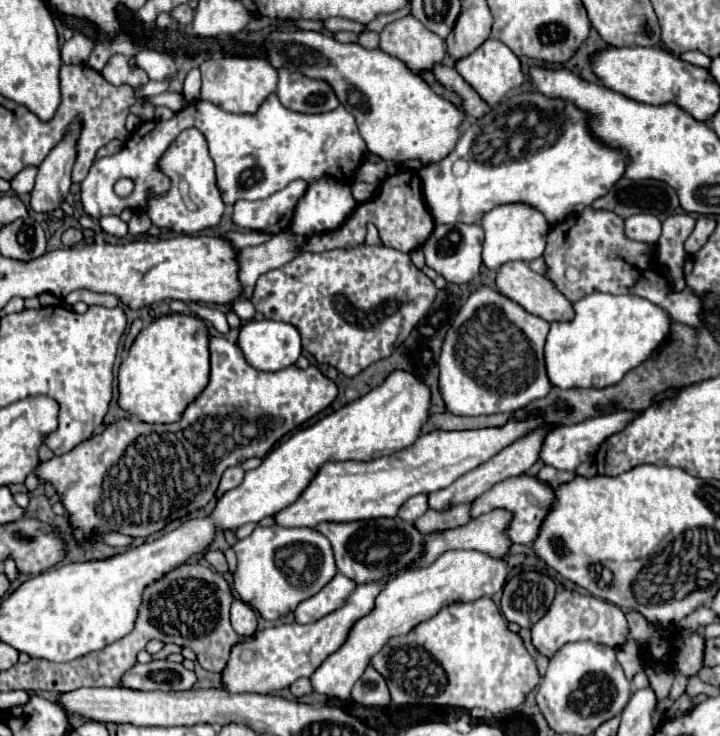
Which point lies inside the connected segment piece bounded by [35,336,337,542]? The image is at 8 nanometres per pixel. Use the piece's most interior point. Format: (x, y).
(134, 478)

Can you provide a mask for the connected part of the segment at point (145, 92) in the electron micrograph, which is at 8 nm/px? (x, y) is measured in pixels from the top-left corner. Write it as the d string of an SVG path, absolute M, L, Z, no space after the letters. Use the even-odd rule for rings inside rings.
M163 80L163 82L147 82L137 94L141 94L141 96L157 96L157 94L161 94L161 92L165 92L167 88L169 88L169 80Z

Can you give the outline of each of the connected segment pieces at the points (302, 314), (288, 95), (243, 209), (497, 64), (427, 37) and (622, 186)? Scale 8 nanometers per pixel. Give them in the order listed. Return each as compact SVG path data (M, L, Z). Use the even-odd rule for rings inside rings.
M359 244L347 250L329 250L321 254L303 252L281 268L261 274L255 282L251 302L267 320L293 324L301 332L303 348L315 356L319 364L329 364L345 376L355 376L369 364L387 358L427 314L437 288L409 258L409 254L389 246Z
M279 70L279 84L275 94L285 108L295 112L319 114L335 110L339 106L337 96L327 82L311 80L291 70Z
M293 180L283 190L263 200L237 200L233 206L233 222L245 230L259 230L267 234L285 232L291 224L297 200L307 188L305 180Z
M495 38L485 40L483 46L479 46L471 56L455 62L455 70L489 106L497 104L509 90L519 88L525 82L525 74L523 74L519 58L513 54L513 50L509 50L509 46L505 46L503 42L497 42Z
M413 16L399 18L383 28L381 50L405 62L413 72L431 70L445 58L445 42L431 30L425 30Z
M621 178L609 194L597 198L591 204L597 210L613 210L621 218L629 218L639 212L655 216L671 216L679 208L675 190L659 180L629 180Z

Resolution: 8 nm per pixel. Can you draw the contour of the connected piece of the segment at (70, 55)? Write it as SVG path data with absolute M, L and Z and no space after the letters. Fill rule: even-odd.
M75 34L71 40L67 40L61 46L61 60L65 64L81 64L87 62L91 50L93 50L93 42L83 34Z

